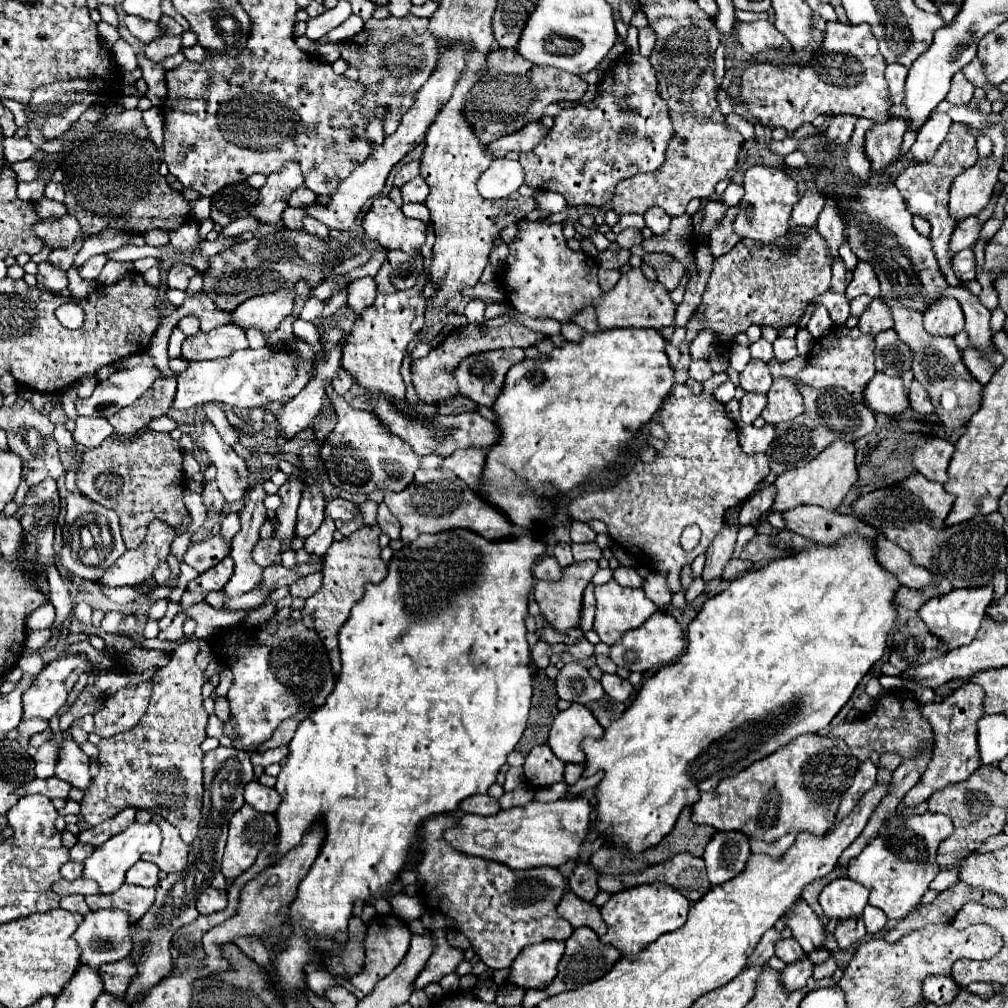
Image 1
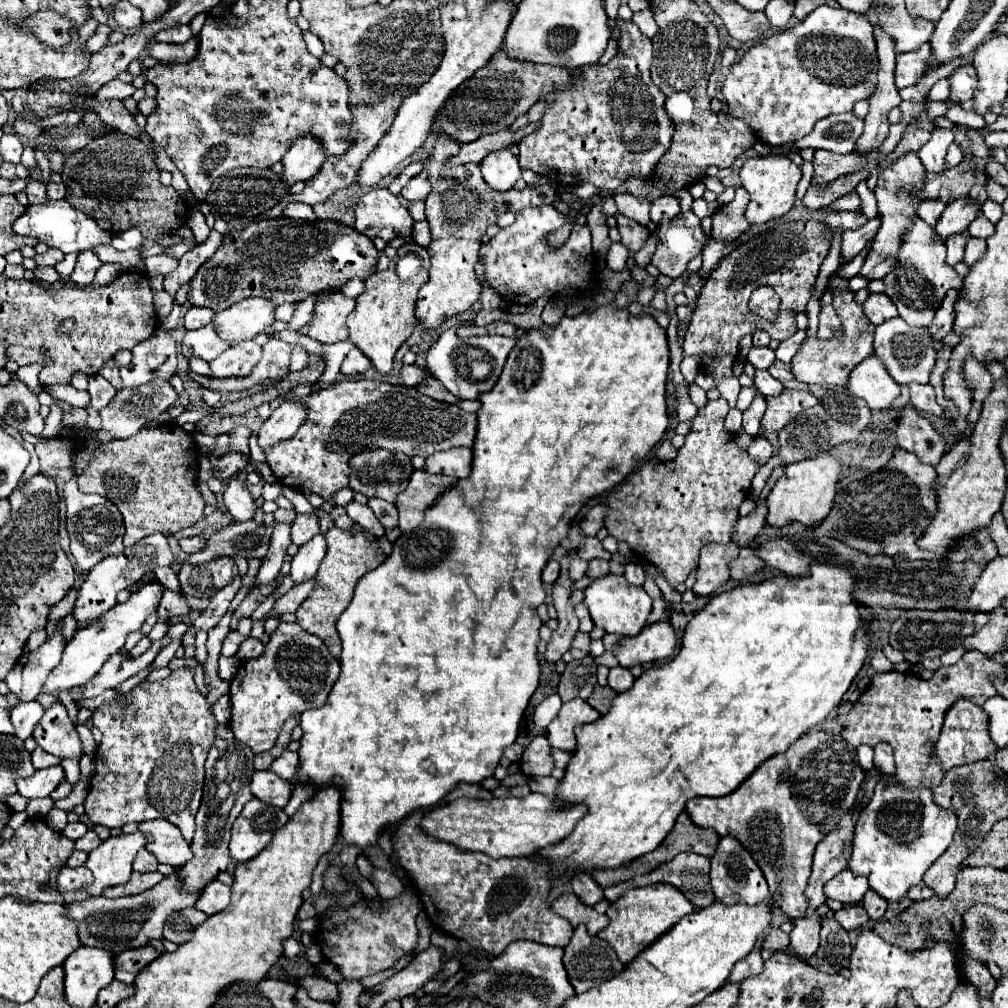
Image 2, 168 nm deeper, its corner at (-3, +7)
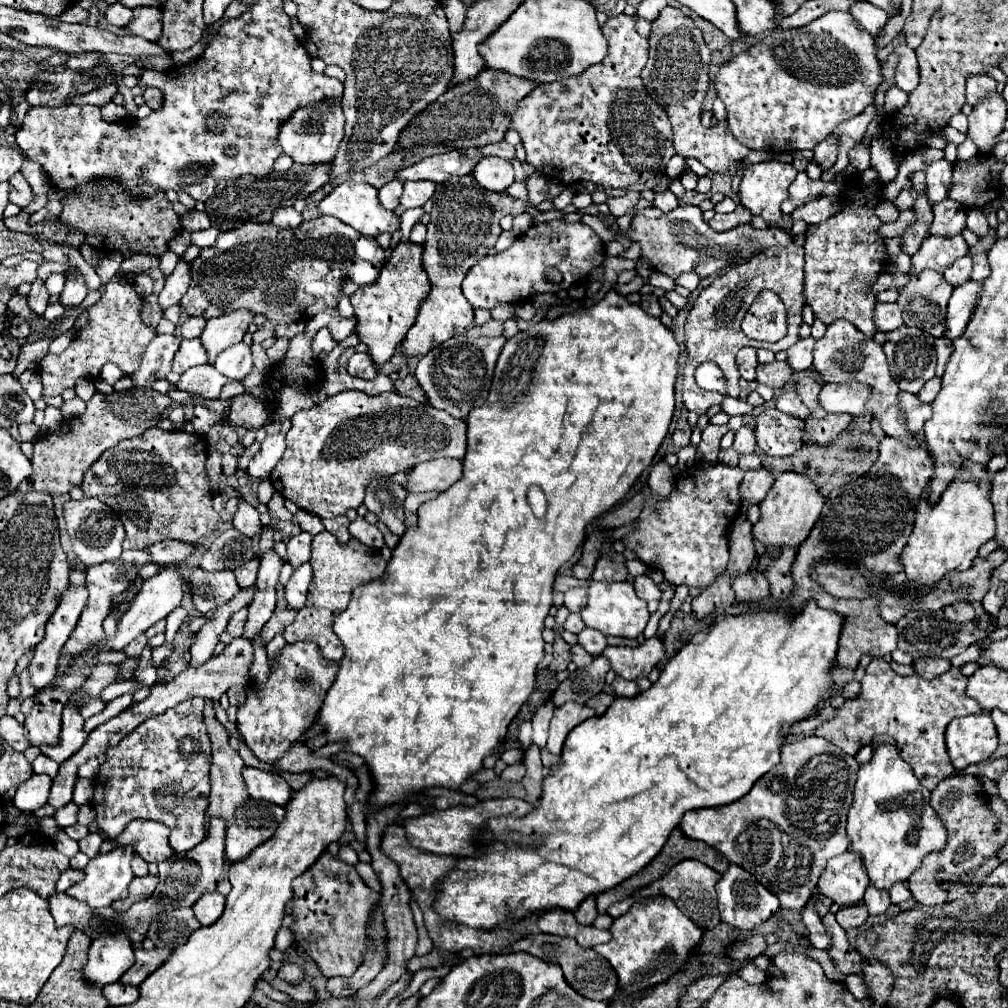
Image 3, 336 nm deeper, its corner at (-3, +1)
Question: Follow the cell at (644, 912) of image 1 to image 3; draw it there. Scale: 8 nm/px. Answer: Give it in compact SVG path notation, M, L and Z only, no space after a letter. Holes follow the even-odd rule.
M655 896L655 898L641 898L637 900L627 914L619 916L613 920L613 926L609 928L613 938L607 944L595 946L595 952L599 952L601 956L605 956L611 966L615 968L617 976L619 976L619 990L625 994L637 994L649 986L655 986L659 982L665 982L669 976L673 976L675 972L681 970L683 962L687 960L689 952L701 942L701 930L675 906L673 900L669 900L667 896Z

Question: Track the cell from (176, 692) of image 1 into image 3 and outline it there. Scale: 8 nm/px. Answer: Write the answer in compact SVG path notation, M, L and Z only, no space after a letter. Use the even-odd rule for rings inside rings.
M203 698L185 702L137 726L117 746L105 752L95 780L95 822L109 840L137 818L157 820L171 828L171 848L177 854L203 840L203 808L207 808L211 740L203 722Z

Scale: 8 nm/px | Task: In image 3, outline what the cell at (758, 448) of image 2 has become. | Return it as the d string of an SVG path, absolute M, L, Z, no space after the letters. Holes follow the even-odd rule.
M759 466L755 470L745 472L743 484L741 484L741 500L743 500L743 506L759 504L767 496L767 492L771 490L773 482L775 482L775 476L765 466Z

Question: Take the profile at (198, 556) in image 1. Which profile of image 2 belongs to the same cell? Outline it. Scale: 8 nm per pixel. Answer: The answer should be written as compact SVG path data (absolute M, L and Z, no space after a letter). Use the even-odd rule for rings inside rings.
M191 536L191 538L179 538L179 548L187 554L195 554L199 550L203 550L205 546L205 540L199 538L199 536Z

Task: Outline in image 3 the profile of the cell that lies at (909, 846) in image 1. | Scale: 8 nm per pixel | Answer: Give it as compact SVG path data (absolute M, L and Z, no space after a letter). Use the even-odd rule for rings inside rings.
M879 746L873 752L871 762L859 768L853 804L847 814L847 836L849 852L855 852L863 858L867 876L877 890L891 890L893 884L905 884L909 876L923 864L927 854L943 852L947 846L947 828L939 824L939 818L929 804L923 806L923 786L907 762L899 756L895 746ZM895 820L905 822L895 824Z

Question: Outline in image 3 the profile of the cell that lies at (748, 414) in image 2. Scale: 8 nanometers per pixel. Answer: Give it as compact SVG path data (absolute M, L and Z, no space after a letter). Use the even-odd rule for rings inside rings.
M741 426L735 434L735 444L733 448L739 452L739 454L747 454L747 452L755 452L757 448L757 440L755 440L755 428L753 426Z

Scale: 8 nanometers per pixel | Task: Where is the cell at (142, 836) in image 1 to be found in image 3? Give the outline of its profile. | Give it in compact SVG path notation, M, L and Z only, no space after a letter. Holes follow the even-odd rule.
M131 844L129 846L117 846L117 848L113 848L107 854L97 854L85 866L85 880L81 880L79 884L71 886L65 894L71 896L71 898L75 898L75 900L87 902L91 908L111 906L115 900L127 896L127 888L129 888L131 880L135 878L135 874L131 872L131 858L133 858Z

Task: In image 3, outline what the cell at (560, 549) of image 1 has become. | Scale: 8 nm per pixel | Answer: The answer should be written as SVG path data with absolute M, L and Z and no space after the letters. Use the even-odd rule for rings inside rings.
M585 580L583 586L575 586L575 588L569 588L569 590L565 592L565 606L567 606L571 612L579 612L581 608L587 606L589 582L591 582L591 580Z

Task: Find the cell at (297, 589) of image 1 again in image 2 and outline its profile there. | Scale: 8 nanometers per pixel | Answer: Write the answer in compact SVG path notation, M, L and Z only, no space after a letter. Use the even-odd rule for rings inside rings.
M315 580L293 586L285 596L281 596L281 598L275 602L275 606L273 606L273 610L271 610L271 616L273 616L273 618L279 618L279 616L285 614L285 612L297 612L297 608L303 604L303 600L311 594L313 588L315 588Z

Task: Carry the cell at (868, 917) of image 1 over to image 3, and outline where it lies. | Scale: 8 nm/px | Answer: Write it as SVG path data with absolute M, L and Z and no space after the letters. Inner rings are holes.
M871 886L867 888L863 902L865 902L865 906L867 906L871 916L879 916L879 914L883 914L891 906L889 892L879 892L877 888L871 888Z

